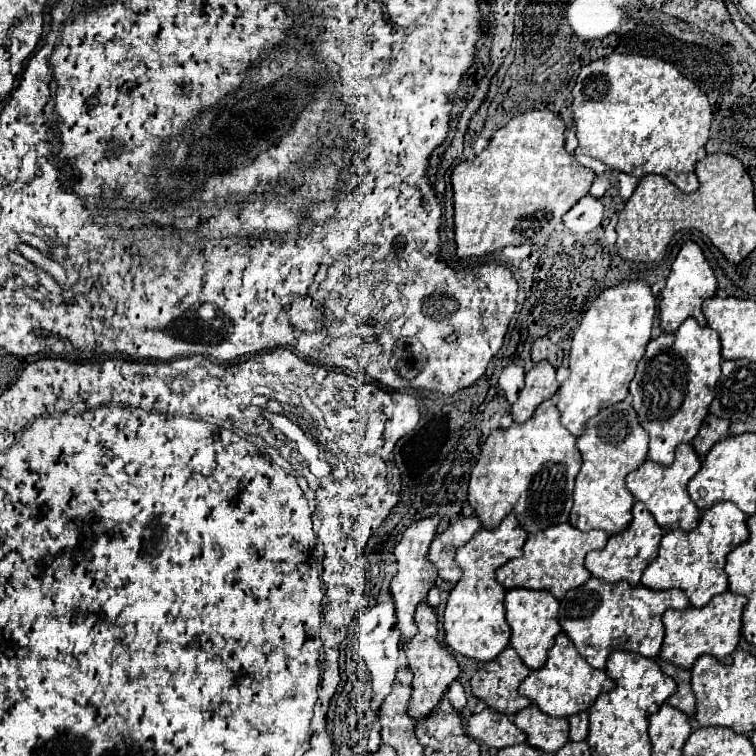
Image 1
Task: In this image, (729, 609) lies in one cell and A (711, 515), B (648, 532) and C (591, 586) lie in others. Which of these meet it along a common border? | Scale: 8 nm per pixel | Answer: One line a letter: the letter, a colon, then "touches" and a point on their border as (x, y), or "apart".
A: touches (709, 600)
B: apart
C: touches (664, 626)

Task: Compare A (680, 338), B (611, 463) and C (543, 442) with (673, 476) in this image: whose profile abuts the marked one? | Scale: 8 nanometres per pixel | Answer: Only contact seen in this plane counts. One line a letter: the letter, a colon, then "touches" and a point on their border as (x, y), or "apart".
A: touches (674, 455)
B: touches (627, 486)
C: apart

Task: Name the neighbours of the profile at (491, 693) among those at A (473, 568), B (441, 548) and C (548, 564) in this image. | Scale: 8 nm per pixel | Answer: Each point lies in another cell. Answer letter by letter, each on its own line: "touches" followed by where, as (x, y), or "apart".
A: touches (495, 657)
B: apart
C: apart

